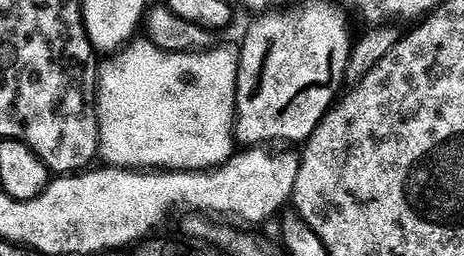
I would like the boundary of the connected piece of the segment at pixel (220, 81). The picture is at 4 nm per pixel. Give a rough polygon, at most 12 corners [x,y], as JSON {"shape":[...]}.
{"shape":[[134,40],[101,63],[100,154],[206,172],[236,153],[239,55]]}

